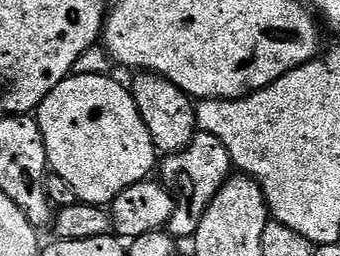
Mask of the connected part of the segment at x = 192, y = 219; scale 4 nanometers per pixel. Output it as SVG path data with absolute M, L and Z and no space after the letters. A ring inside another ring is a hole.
M196 133L195 139L185 149L176 154L168 154L162 159L161 170L167 174L191 174L191 178L183 178L179 182L175 211L169 223L169 233L176 240L194 239L197 228L201 228L201 216L205 216L205 208L217 196L217 192L227 183L233 173L231 153L225 144L212 134Z

